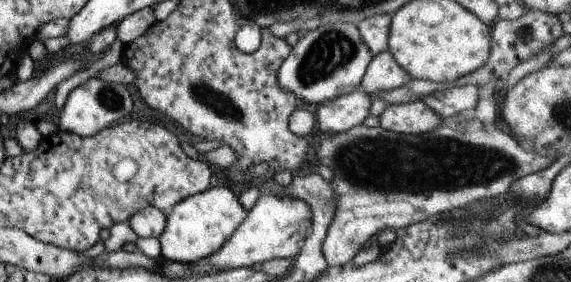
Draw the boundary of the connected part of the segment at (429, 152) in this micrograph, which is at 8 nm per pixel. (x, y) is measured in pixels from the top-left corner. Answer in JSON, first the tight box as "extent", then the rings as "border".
{"extent":[314,125,553,266],"border":[[[357,125],[348,131],[321,136],[314,145],[315,158],[322,169],[321,175],[327,179],[334,194],[335,208],[321,244],[321,253],[327,266],[341,266],[348,263],[369,244],[371,237],[382,230],[397,230],[409,225],[436,219],[455,211],[463,211],[467,206],[481,199],[498,199],[504,196],[509,185],[519,177],[537,173],[553,161],[549,157],[535,155],[523,147],[523,139],[505,131],[493,129],[467,129],[460,132],[454,127],[439,125],[429,133],[419,135],[399,134],[379,127]]]}

